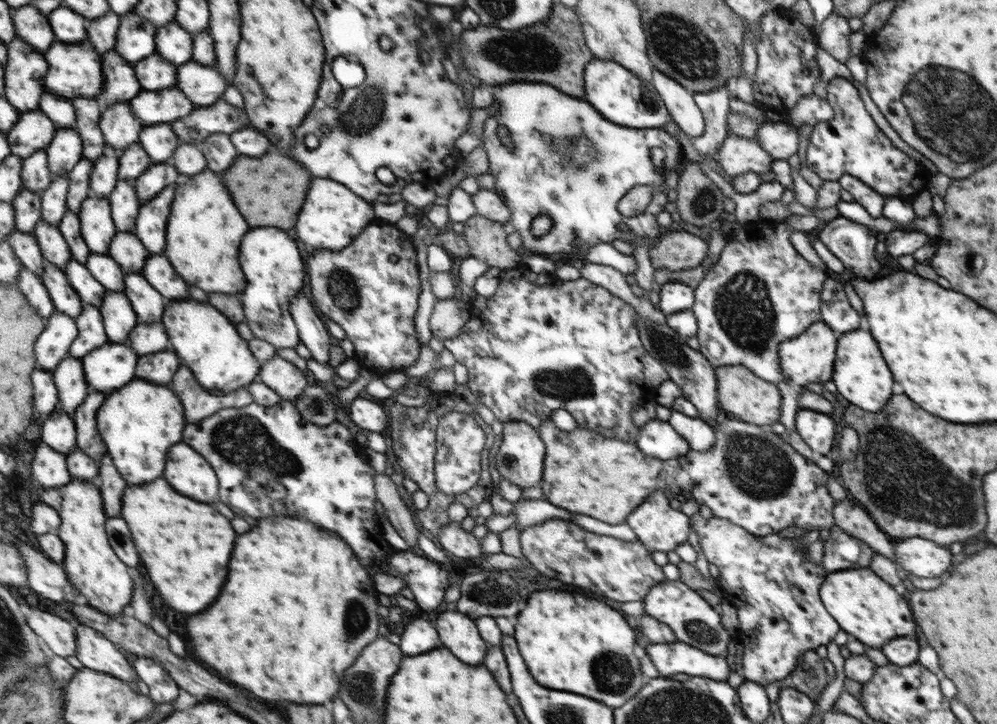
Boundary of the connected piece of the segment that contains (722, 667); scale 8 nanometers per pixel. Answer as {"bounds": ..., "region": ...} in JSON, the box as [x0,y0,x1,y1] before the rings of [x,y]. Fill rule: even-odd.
{"bounds":[643,640,730,682],"region":[[[677,640],[669,644],[650,643],[643,653],[648,655],[659,677],[664,679],[670,679],[673,674],[687,674],[689,677],[726,682],[730,673],[721,655],[713,656]]]}

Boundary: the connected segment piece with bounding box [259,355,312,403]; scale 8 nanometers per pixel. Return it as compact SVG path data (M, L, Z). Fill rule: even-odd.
M279 355L263 363L259 380L269 384L269 388L273 388L283 400L293 403L299 400L305 388L312 383L310 374L299 370L295 364Z

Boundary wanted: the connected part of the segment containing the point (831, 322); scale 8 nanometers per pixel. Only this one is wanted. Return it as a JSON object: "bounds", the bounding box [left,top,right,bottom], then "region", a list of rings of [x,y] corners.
{"bounds":[820,278,863,335],"region":[[[831,278],[825,279],[823,290],[820,291],[820,314],[820,320],[839,335],[857,330],[859,324],[863,322],[849,305],[843,292],[843,285]]]}

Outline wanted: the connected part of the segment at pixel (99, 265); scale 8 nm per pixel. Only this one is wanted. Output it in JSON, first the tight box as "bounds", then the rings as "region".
{"bounds":[87,253,127,292],"region":[[[91,253],[87,261],[87,269],[93,274],[93,277],[105,286],[111,292],[123,292],[126,290],[127,274],[121,266],[117,264],[117,260],[107,254]]]}

